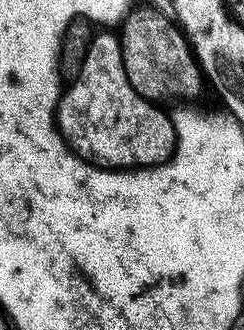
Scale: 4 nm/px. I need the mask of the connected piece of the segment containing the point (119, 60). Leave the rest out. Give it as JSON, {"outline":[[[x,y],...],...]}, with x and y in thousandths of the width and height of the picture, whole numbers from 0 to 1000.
{"outline":[[[381,103],[328,227],[250,285],[230,364],[254,418],[344,488],[455,518],[545,518],[676,500],[713,470],[721,406],[701,345],[598,306],[525,252],[488,103]]]}

